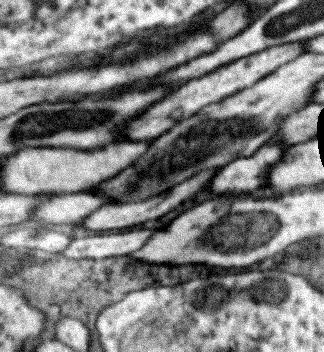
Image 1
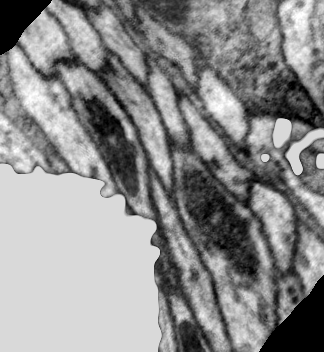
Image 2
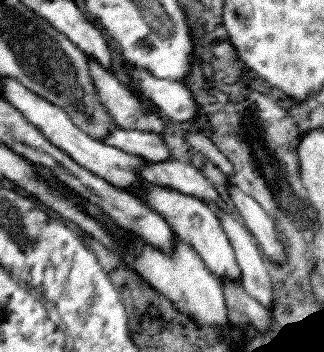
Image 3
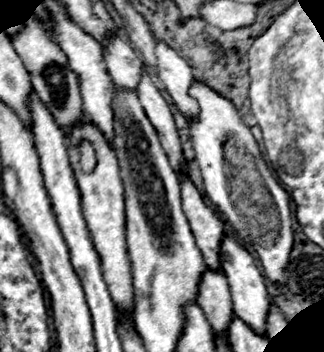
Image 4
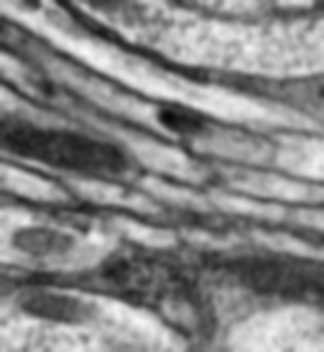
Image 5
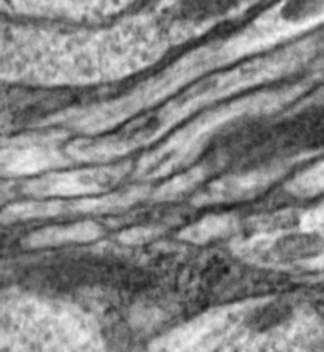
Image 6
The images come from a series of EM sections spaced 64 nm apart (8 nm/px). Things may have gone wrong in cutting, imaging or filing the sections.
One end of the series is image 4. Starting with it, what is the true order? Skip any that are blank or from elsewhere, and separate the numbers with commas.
4, 1, 2, 5, 6, 3

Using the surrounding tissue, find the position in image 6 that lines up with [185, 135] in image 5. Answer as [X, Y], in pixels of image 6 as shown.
[134, 145]

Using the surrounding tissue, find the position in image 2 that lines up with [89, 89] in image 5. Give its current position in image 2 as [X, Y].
[168, 259]

